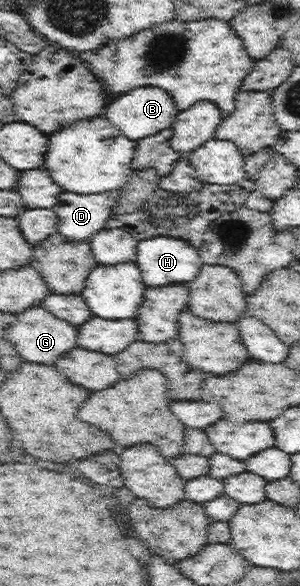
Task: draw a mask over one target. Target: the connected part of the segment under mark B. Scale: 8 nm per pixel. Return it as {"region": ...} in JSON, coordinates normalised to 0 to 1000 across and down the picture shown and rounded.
{"region":[[[487,145],[380,162],[360,179],[353,201],[373,212],[387,212],[407,222],[407,229],[427,232],[433,239],[473,239],[473,235],[493,235],[507,229],[527,229],[527,225],[567,218],[587,208],[593,191],[600,188],[593,188],[580,167],[547,150]]]}

